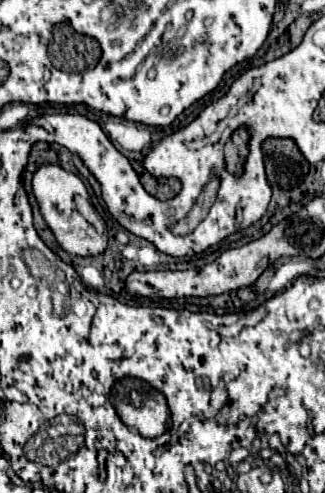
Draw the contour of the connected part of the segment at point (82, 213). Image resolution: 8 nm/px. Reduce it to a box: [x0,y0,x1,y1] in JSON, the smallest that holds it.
[32,165,108,257]

